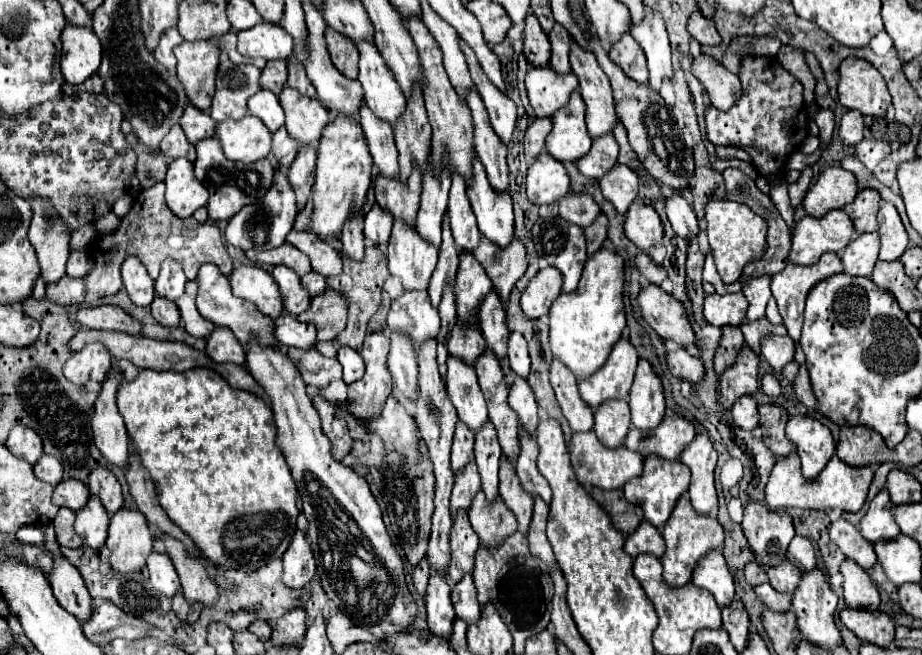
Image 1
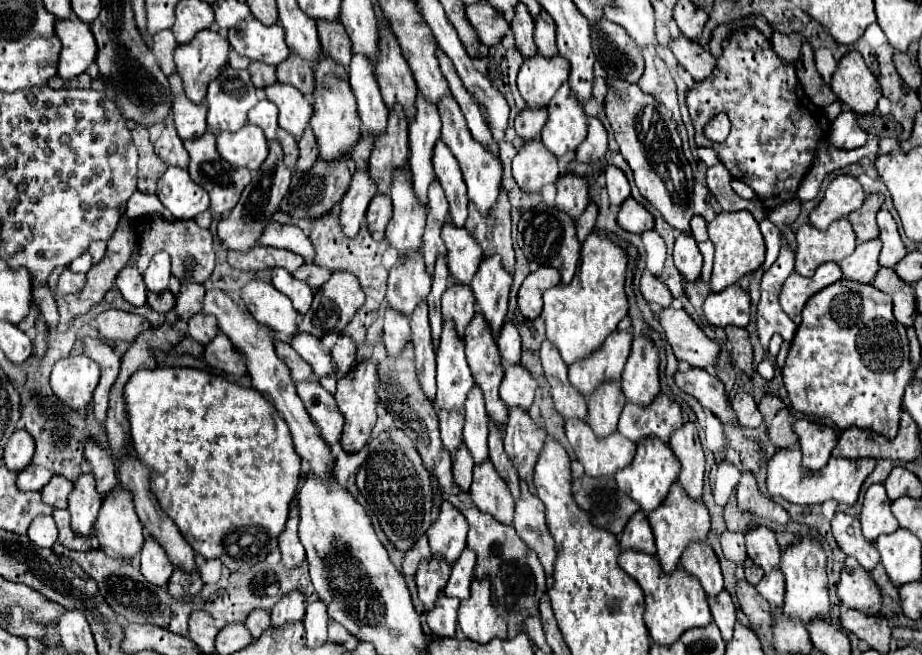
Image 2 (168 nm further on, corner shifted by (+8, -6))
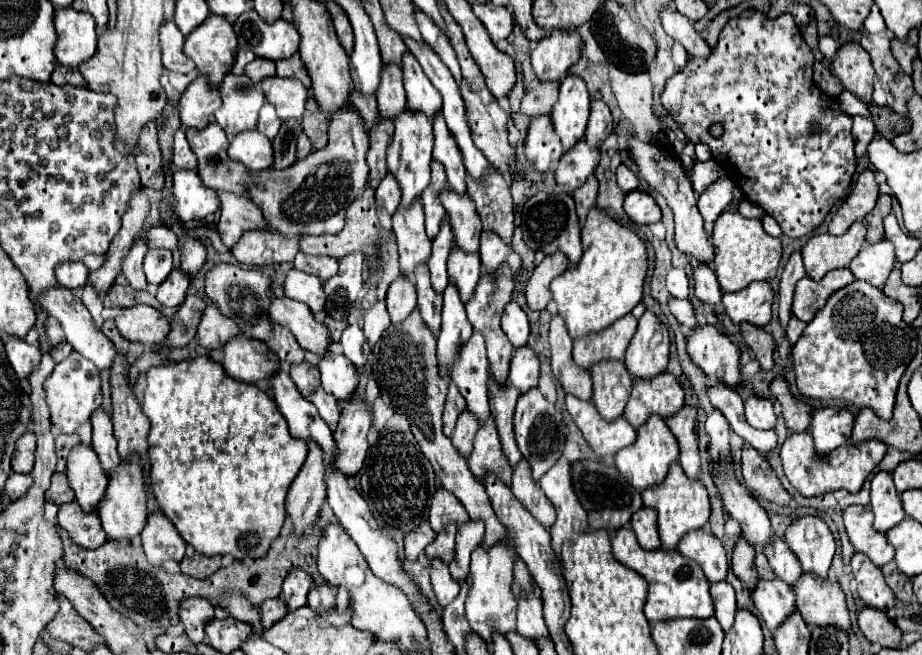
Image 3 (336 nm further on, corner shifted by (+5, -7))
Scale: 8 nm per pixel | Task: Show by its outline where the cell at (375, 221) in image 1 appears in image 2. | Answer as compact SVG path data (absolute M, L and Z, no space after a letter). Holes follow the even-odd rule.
M376 194L366 210L366 222L370 232L382 232L386 228L386 224L390 222L390 196L388 194Z

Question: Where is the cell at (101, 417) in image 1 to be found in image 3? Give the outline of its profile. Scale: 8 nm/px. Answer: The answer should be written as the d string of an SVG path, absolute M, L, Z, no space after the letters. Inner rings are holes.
M57 287L57 291L53 291L53 295L45 295L45 311L49 311L49 315L57 317L63 331L65 331L65 337L67 341L71 343L71 347L83 355L85 359L93 361L99 371L105 371L105 369L111 369L115 357L117 357L117 349L115 345L95 327L93 319L91 319L91 313L87 311L87 307L77 299L77 295L73 295L69 289L63 289L63 287Z

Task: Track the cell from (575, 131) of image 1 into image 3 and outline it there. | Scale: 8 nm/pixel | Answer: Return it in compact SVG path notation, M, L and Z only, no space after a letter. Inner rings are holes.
M567 75L559 87L559 101L551 111L553 129L561 139L563 151L581 141L589 119L589 103L585 81L577 75Z

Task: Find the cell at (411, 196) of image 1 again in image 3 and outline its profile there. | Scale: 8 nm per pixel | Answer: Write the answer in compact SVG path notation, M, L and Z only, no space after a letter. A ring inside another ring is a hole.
M385 67L385 71L381 71L381 87L377 89L377 103L381 119L395 121L395 117L407 109L401 69Z

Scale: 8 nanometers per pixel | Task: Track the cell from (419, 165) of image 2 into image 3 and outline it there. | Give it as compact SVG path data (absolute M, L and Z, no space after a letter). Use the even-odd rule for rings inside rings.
M411 53L405 55L403 81L405 81L405 91L407 91L407 107L411 111L425 113L427 119L433 121L435 115L441 111L441 95L429 83L427 75L423 73L421 65Z

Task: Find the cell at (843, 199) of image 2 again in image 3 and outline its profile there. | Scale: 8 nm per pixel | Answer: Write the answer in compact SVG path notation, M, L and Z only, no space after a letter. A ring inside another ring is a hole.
M863 171L857 177L849 197L841 203L829 221L829 233L843 235L853 221L863 219L876 205L879 187L875 183L873 171Z

